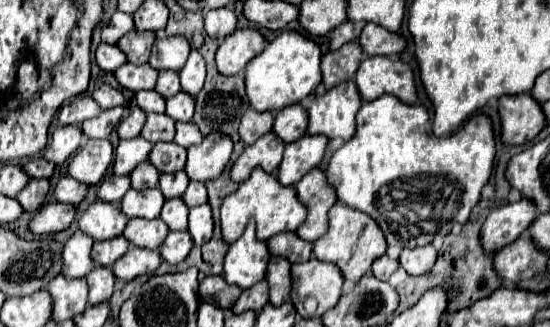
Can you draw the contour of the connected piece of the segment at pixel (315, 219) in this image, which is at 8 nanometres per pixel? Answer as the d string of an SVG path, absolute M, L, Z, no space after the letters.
M322 168L310 170L298 184L296 184L298 198L308 206L308 218L296 230L296 234L304 240L318 240L328 230L328 212L336 204L336 190L328 182L326 172Z

